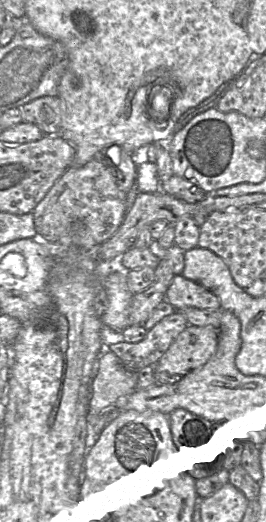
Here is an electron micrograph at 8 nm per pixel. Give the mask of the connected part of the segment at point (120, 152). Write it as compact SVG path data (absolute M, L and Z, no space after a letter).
M111 144L100 151L97 159L108 166L118 188L127 193L127 207L129 209L139 193L135 189L137 179L136 157L123 147Z

